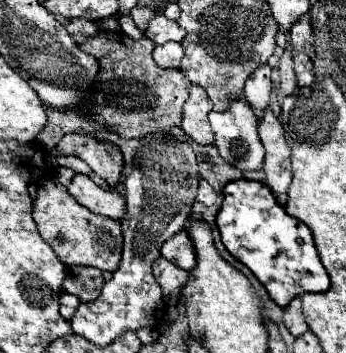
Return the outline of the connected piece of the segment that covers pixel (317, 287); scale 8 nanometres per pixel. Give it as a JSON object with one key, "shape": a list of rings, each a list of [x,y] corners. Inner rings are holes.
{"shape":[[[247,179],[227,183],[223,205],[217,213],[217,227],[227,251],[251,269],[279,307],[287,307],[301,293],[323,293],[329,289],[329,275],[317,255],[309,227],[287,215],[265,183]]]}

